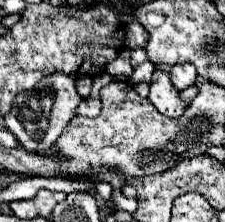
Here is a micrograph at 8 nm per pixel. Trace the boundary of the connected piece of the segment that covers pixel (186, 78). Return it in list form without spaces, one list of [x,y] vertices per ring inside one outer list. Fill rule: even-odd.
[[[189,63],[171,67],[169,75],[171,75],[171,83],[173,83],[179,91],[183,91],[183,89],[187,89],[187,87],[195,85],[195,79],[197,79],[195,67],[193,67],[193,65],[189,65]]]

